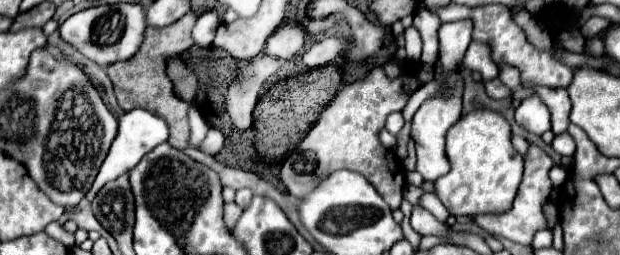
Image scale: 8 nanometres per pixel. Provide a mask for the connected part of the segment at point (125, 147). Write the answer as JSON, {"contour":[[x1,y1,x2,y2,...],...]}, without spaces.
{"contour":[[135,108,135,110,129,110,129,112,125,112,123,116,119,116,117,136,115,136,115,140,113,140,113,144,111,144,111,148,109,148,109,154,107,154,107,158,105,158,105,162,103,162,103,166,101,166,101,170,99,170,99,174,97,174,97,178,95,178,95,182,93,182,93,188,87,192,85,198,91,202,91,200,95,198,95,194,97,194,107,182,111,182,111,180,119,178,121,174,125,174,127,170,131,170,131,168,143,158,143,154,147,154,147,152,153,150,155,146,167,142,167,138,169,138,167,122,165,122,161,116,157,116,157,114,151,114,151,112,147,112,147,110,141,110,141,108]]}

